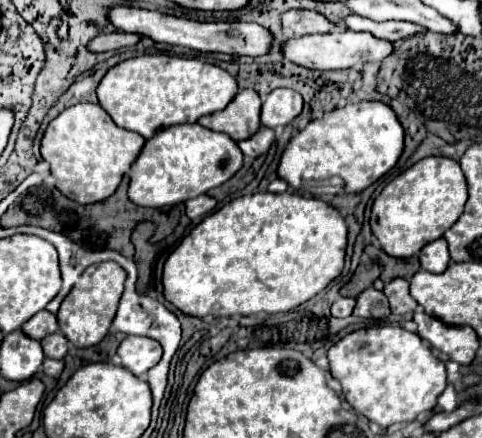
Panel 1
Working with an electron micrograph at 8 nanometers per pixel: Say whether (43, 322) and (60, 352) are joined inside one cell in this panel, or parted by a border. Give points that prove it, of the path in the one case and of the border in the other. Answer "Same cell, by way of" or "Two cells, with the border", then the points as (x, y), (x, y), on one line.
Two cells, with the border (40, 342), (42, 339), (45, 339), (48, 335), (54, 334), (56, 333), (56, 331), (59, 331)

